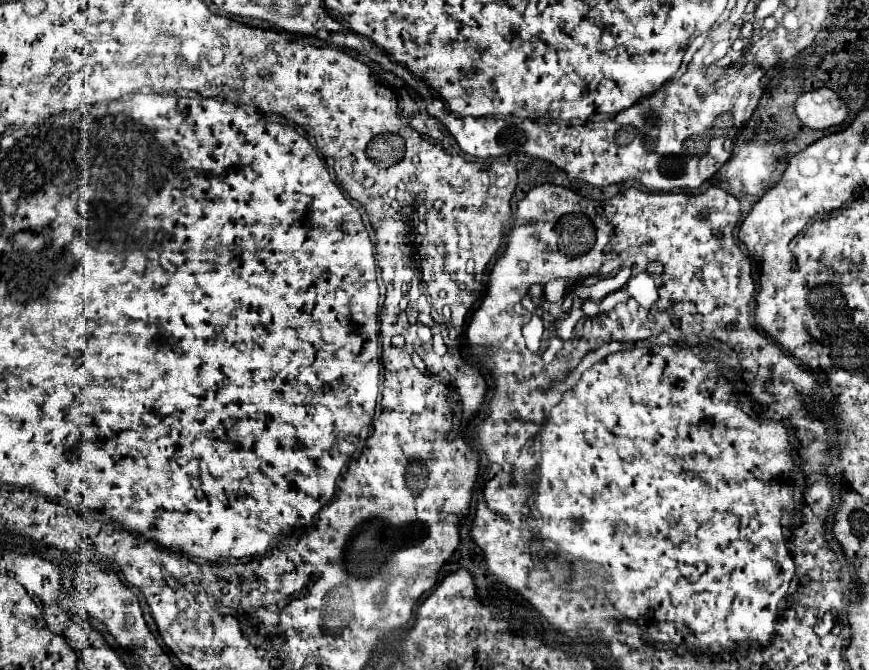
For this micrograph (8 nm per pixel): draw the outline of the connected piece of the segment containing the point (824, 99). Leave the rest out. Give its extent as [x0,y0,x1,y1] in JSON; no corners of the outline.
[795,88,849,130]

